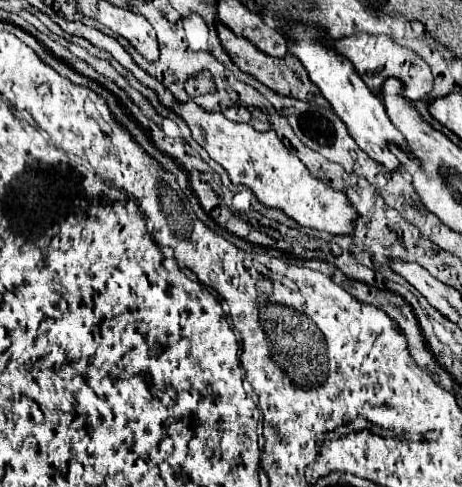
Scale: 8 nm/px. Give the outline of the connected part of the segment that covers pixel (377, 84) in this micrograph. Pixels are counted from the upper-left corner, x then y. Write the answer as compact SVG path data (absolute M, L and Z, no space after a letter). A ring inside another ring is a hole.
M355 33L351 37L333 41L333 47L345 55L353 67L357 69L359 77L367 83L367 87L379 95L379 89L383 85L383 81L387 77L397 77L403 81L405 91L403 95L409 97L411 101L419 101L423 97L427 97L433 89L433 75L431 75L431 67L425 63L425 59L421 59L417 53L409 51L409 47L401 47L399 43L393 43L391 37L387 35L369 35L369 33Z

